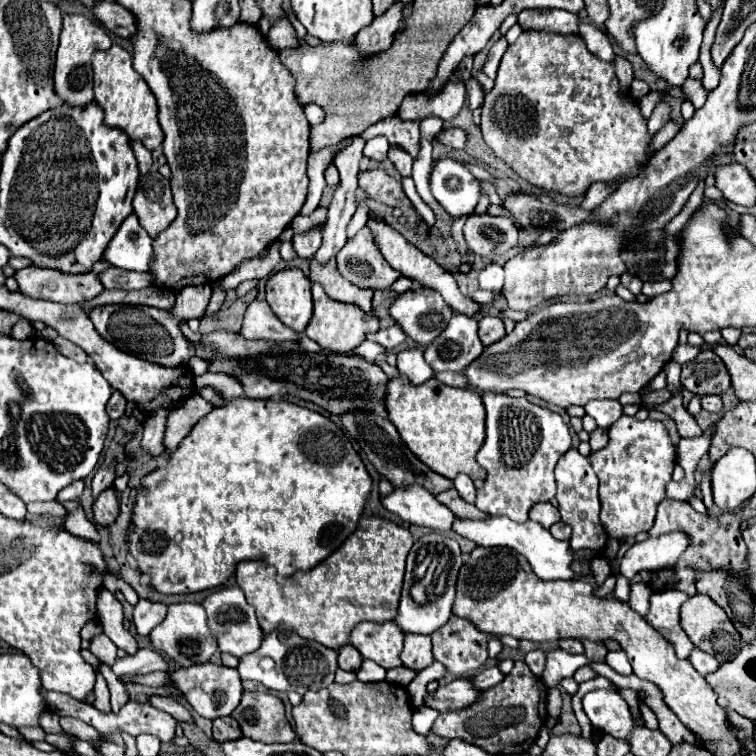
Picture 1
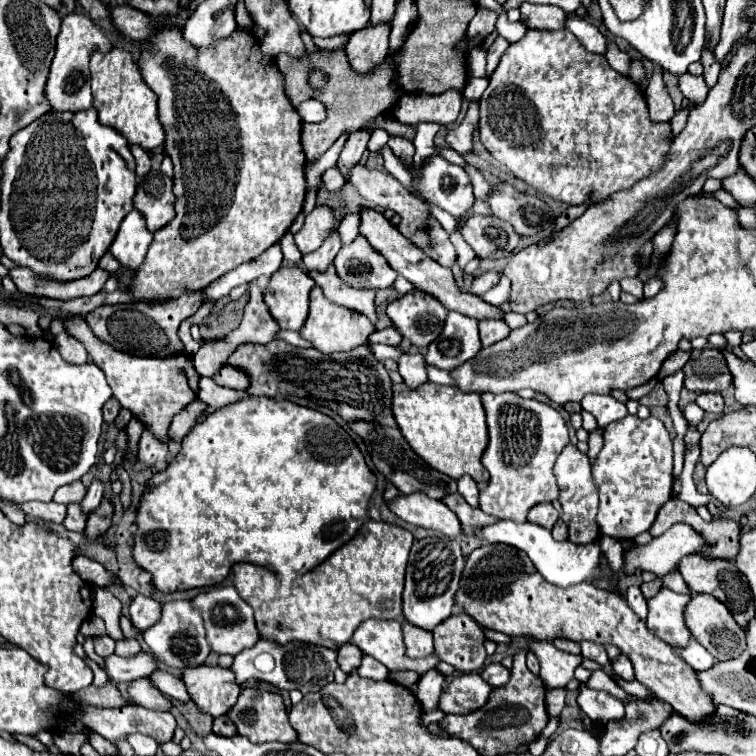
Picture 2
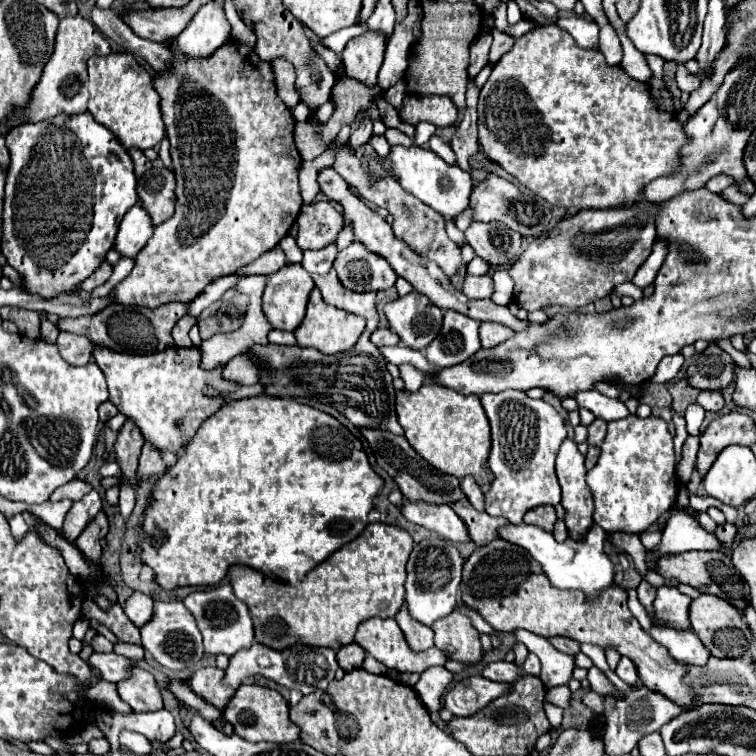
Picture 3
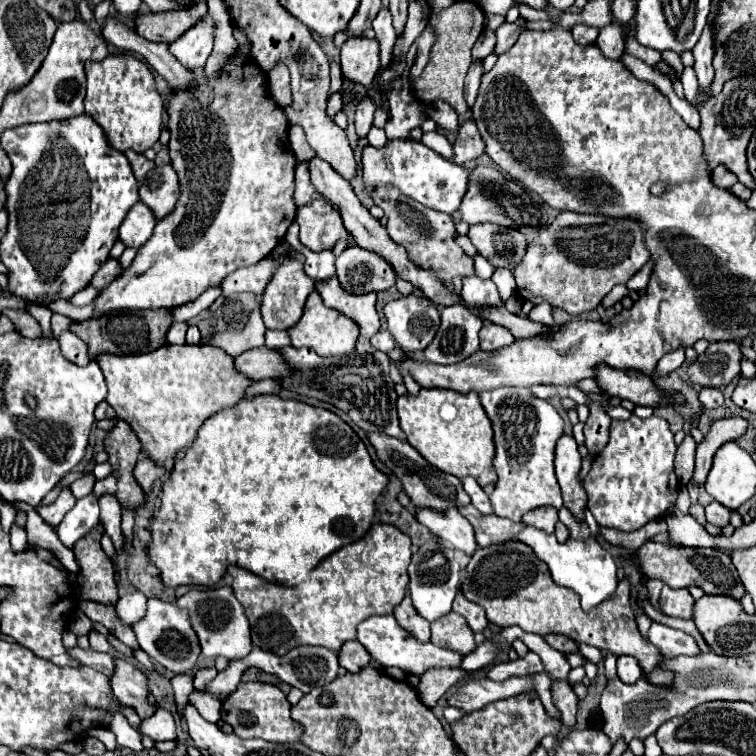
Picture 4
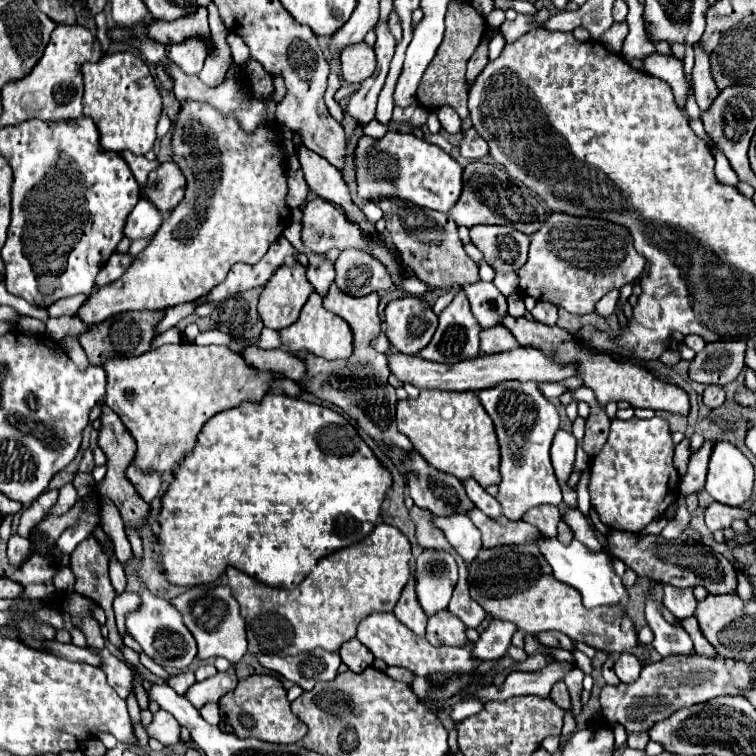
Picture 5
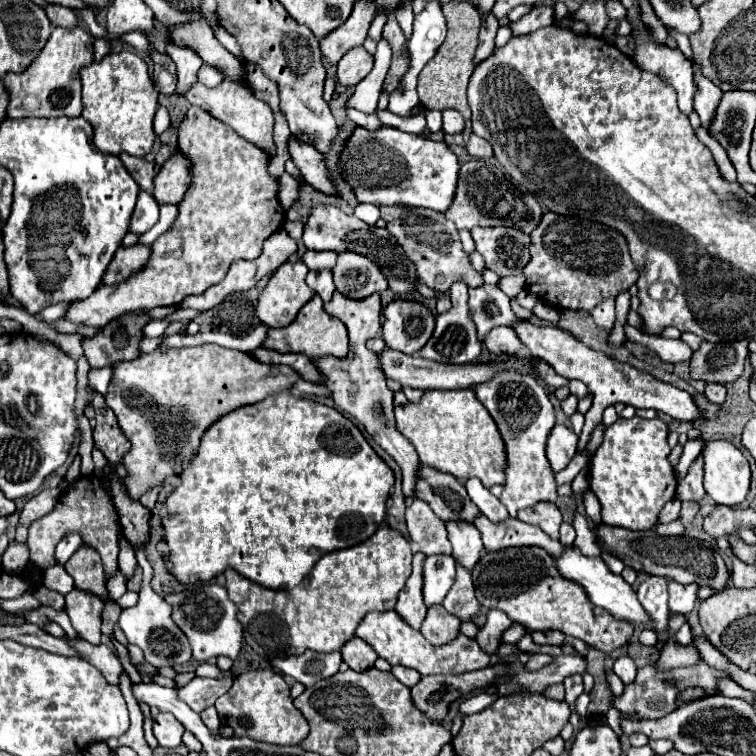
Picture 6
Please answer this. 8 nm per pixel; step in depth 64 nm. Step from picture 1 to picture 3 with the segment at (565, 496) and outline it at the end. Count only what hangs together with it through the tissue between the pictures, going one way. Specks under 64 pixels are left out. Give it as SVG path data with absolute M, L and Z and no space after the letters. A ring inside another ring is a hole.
M564 440L556 458L556 474L562 486L562 506L566 510L564 522L572 540L586 538L592 526L594 500L592 490L586 484L584 456L578 452L574 440Z

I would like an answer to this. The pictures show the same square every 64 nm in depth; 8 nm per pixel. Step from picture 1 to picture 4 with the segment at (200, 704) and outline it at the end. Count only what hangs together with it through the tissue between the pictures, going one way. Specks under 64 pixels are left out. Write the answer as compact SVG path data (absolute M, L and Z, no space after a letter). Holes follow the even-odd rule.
M202 668L202 670L198 670L196 676L194 676L194 688L196 690L204 690L216 678L216 674L218 674L216 668Z

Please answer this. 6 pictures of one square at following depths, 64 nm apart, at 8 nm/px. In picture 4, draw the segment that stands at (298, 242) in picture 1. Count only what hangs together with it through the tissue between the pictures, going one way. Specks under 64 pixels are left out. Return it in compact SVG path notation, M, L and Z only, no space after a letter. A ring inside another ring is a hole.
M324 198L300 206L296 222L300 224L302 246L314 252L320 252L324 248L334 248L334 244L342 238L346 238L352 244L352 236L348 236L340 212Z

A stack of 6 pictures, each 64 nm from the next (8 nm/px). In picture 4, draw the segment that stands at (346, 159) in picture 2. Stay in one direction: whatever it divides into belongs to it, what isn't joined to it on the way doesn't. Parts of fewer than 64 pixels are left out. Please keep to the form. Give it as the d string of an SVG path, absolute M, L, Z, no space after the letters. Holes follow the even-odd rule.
M362 96L356 100L356 134L358 138L366 138L366 134L370 132L372 128L372 118L374 118L374 110L376 110L376 104L368 98L368 96Z

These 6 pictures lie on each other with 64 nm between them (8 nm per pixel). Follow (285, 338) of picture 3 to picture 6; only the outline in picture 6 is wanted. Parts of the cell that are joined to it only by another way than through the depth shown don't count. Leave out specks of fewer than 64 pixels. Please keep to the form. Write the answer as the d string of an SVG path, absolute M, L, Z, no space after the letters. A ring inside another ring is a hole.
M260 324L246 336L234 336L234 334L224 334L224 332L198 332L195 335L174 334L164 340L162 346L168 348L182 348L182 346L200 346L204 344L218 344L226 346L232 350L242 350L242 352L252 352L261 347L268 332L268 327Z

